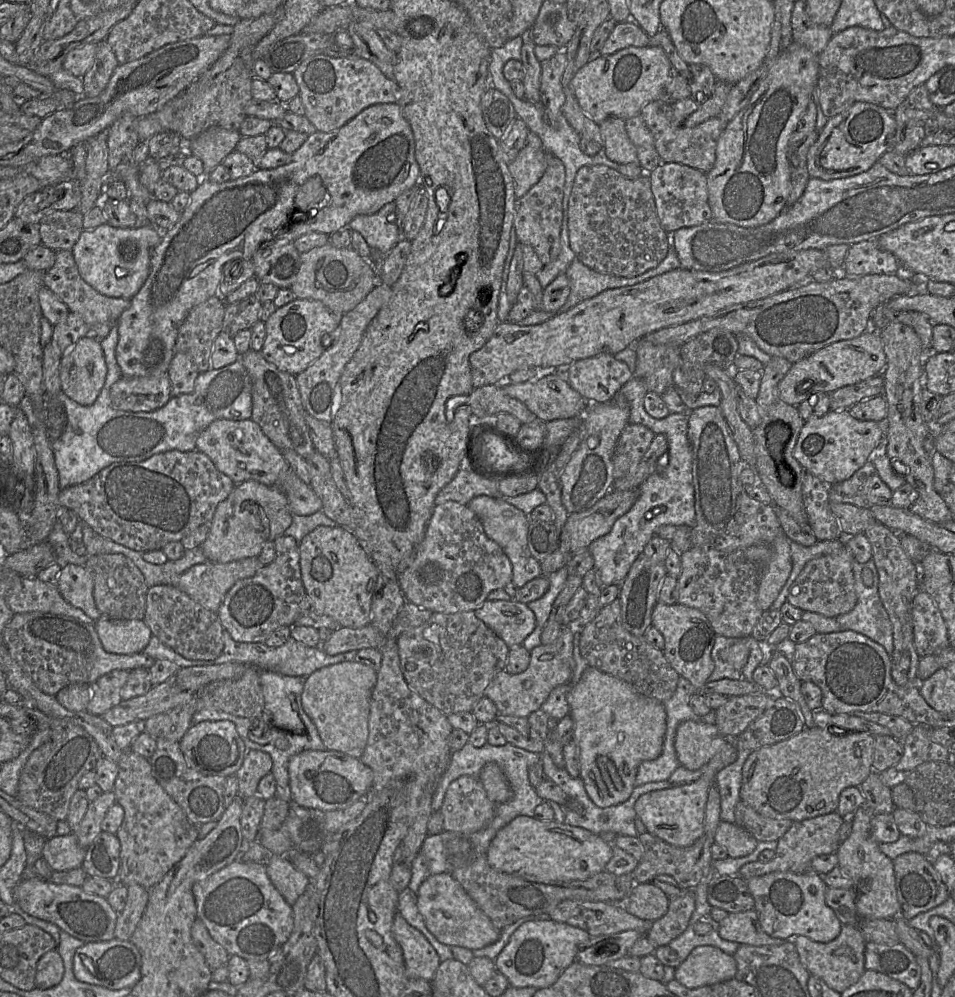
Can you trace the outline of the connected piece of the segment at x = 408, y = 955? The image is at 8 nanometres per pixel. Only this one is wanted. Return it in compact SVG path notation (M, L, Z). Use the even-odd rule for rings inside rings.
M396 912L392 933L402 949L406 975L432 981L441 960L426 937Z

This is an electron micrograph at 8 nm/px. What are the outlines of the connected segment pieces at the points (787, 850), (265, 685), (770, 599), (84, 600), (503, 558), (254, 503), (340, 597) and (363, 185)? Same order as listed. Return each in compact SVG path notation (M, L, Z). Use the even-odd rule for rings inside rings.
M834 811L813 818L794 821L788 831L778 840L773 859L768 862L762 862L760 860L748 862L740 868L738 875L747 880L752 877L777 871L795 873L809 871L811 862L815 857L836 852L839 846L838 833L844 820L844 817L837 811Z
M262 671L260 684L264 697L264 714L255 719L237 717L232 714L203 709L192 717L192 725L201 721L229 720L236 726L239 736L248 750L268 753L273 762L271 774L279 785L289 785L288 762L296 754L305 750L328 750L321 740L316 726L301 707L304 678L282 675L273 671Z
M782 530L770 545L744 550L744 556L760 567L757 602L763 612L770 609L792 571L790 543Z
M75 564L63 565L58 575L57 588L69 604L81 609L93 620L101 617L93 596L93 580L84 567Z
M447 501L435 505L424 538L416 547L411 563L398 574L398 583L406 602L433 613L475 611L488 600L490 592L512 583L512 564L501 547L486 535L480 519L467 505Z
M254 480L245 481L236 484L229 496L217 505L208 536L199 547L213 563L258 557L265 543L284 535L292 523L292 516L287 497L279 488Z
M319 526L298 545L301 576L310 609L333 618L340 627L357 629L370 624L377 568L355 535L341 526Z
M380 103L372 105L361 111L357 116L355 116L337 130L332 132L315 132L309 135L303 145L292 153L291 162L284 166L280 166L274 169L257 169L254 173L247 177L238 178L235 180L231 179L223 183L215 183L209 180L209 175L212 170L219 164L222 164L224 158L236 149L236 146L241 138L242 135L240 134L239 130L228 130L220 126L212 126L187 143L186 151L202 161L204 173L202 178L200 178L198 187L190 193L188 205L181 212L181 216L178 222L172 228L166 230L162 234L160 243L153 249L150 257L148 277L140 290L130 299L129 308L127 308L121 314L117 321L115 327L118 332L118 341L115 349L115 356L116 361L120 367L122 377L146 377L167 373L167 370L175 354L176 339L182 323L194 307L203 302L206 302L209 298L218 294L218 288L223 277L223 267L228 262L241 260L252 261L253 254L262 243L278 239L278 237L281 237L296 229L310 229L310 231L305 232L303 235L311 232L330 235L340 229L347 228L349 223L355 217L359 215L371 215L376 213L384 205L395 201L399 195L419 183L420 168L415 159L415 140L413 131L410 123L404 117L402 108L398 103ZM314 176L319 176L321 178L326 193L324 199L317 204L317 207L310 211L311 217L309 218L306 212L302 212L297 207L295 207L295 197L300 186L305 184L307 180Z

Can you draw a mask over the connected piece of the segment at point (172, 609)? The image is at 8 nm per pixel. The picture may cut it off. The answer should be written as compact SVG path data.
M156 585L148 589L143 621L152 635L186 659L214 660L223 651L224 628L217 613L203 608L173 585Z

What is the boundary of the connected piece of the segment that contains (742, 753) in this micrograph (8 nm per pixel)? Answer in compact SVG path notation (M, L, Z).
M747 749L738 750L737 759L716 774L715 785L721 797L721 821L735 823L735 808L741 800L742 769L751 752Z

